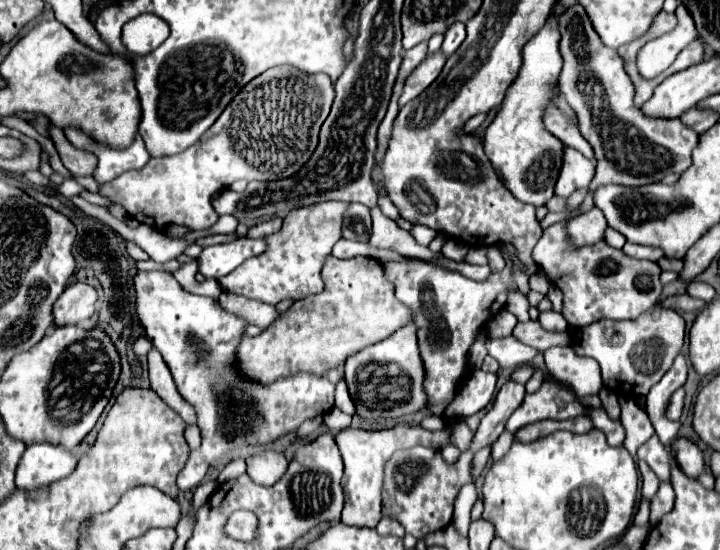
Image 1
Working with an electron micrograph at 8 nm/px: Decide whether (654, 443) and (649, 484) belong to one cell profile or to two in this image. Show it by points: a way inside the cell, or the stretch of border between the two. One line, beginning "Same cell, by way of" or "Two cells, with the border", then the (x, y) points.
Two cells, with the border (636, 461), (643, 460), (644, 462), (646, 462), (646, 464), (650, 466), (650, 468), (656, 473), (656, 476), (658, 476), (658, 478), (661, 481)

